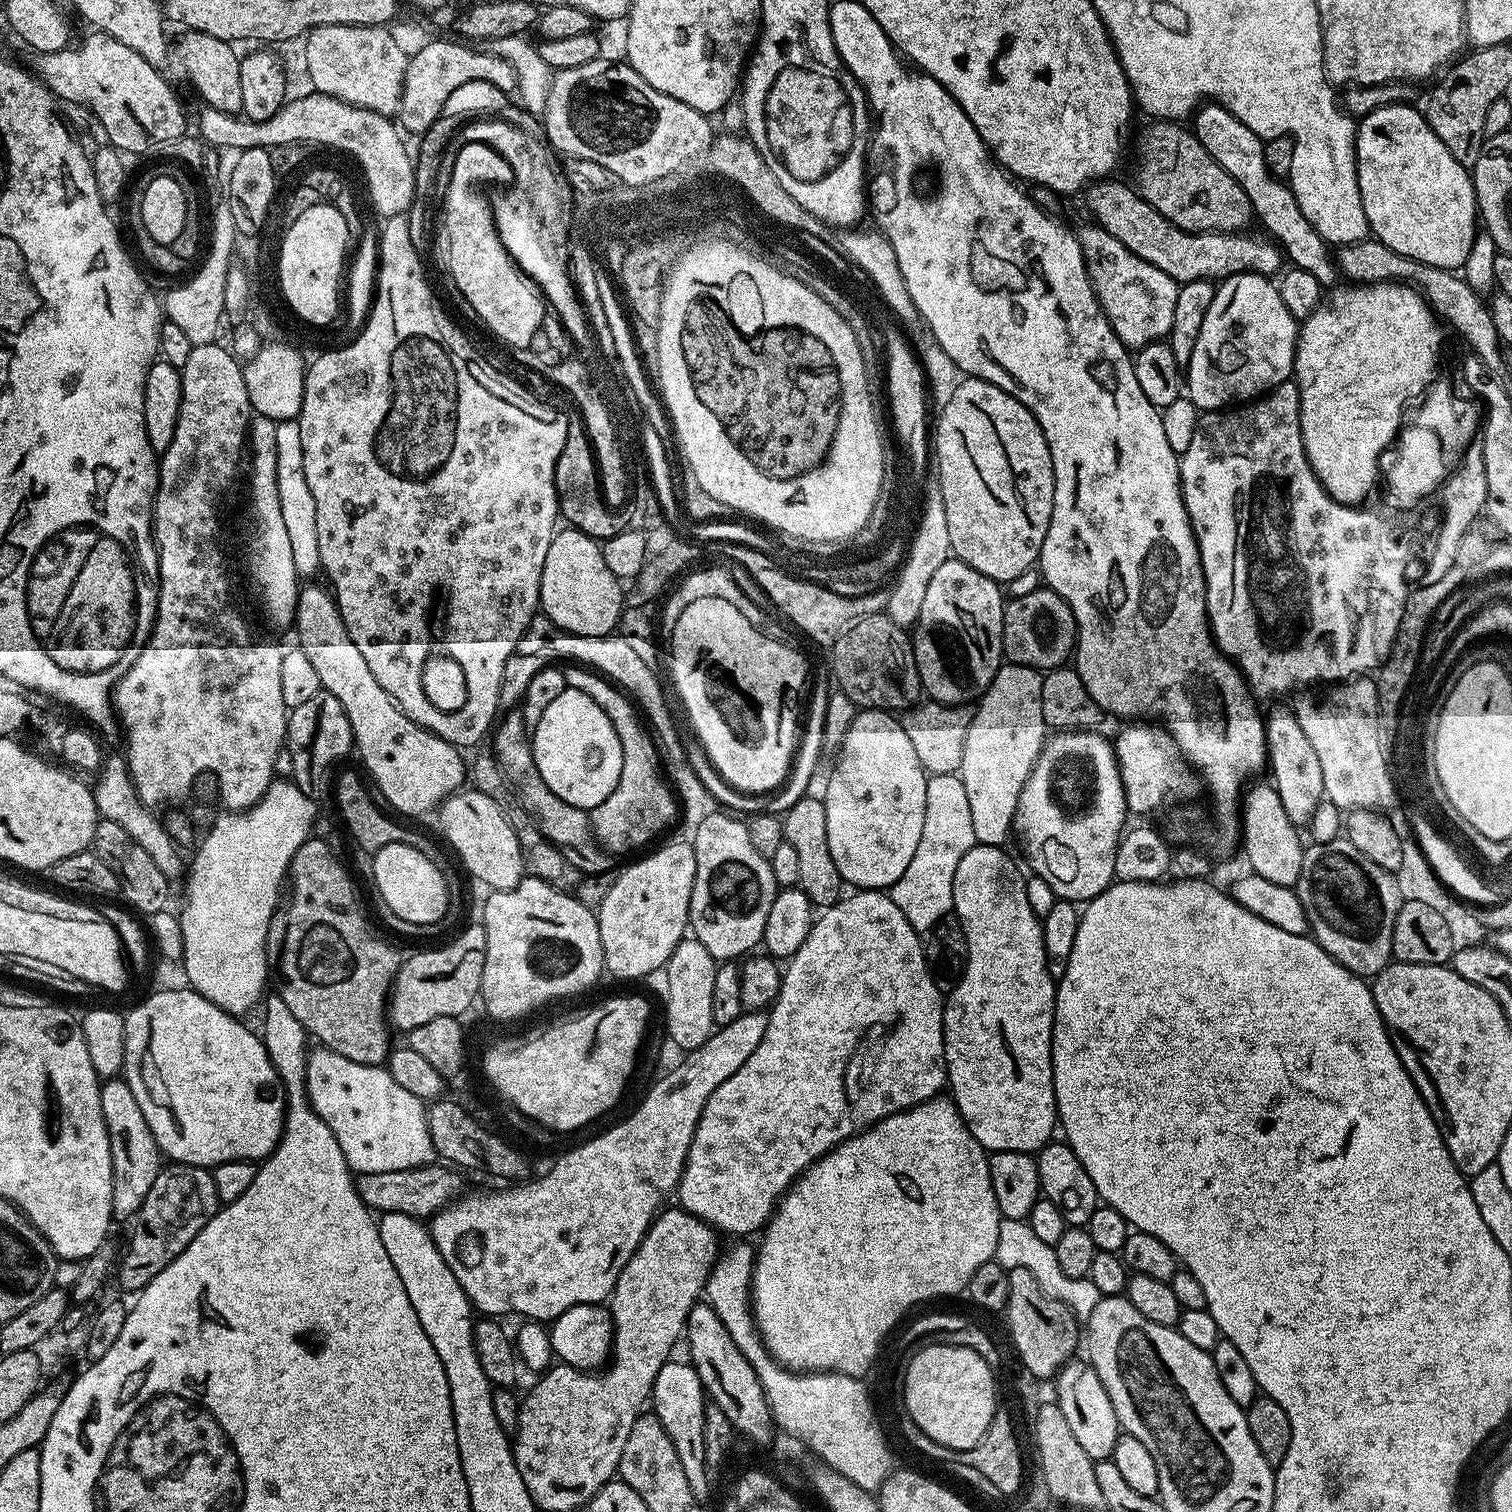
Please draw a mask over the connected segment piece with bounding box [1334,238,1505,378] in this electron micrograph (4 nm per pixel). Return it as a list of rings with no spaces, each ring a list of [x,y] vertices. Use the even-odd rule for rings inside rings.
[[[1375,238],[1360,241],[1359,244],[1345,244],[1335,253],[1334,261],[1339,269],[1339,275],[1353,285],[1361,284],[1398,284],[1415,285],[1428,302],[1428,307],[1436,313],[1441,321],[1449,320],[1458,335],[1464,336],[1469,344],[1471,355],[1477,356],[1486,366],[1491,376],[1503,377],[1505,349],[1498,338],[1498,330],[1494,330],[1494,318],[1491,307],[1484,304],[1479,293],[1473,291],[1464,281],[1463,275],[1457,274],[1451,268],[1439,268],[1416,262],[1414,258],[1400,256],[1390,246],[1386,246]]]

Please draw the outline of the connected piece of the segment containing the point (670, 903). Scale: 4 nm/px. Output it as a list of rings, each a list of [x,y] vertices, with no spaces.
[[[691,843],[664,844],[657,852],[642,857],[637,864],[630,865],[628,869],[625,867],[621,871],[620,877],[598,909],[607,975],[617,976],[620,980],[640,980],[659,968],[661,971],[667,965],[670,954],[674,954],[674,950],[680,945],[680,941],[685,939],[690,928],[688,911],[694,890],[695,873],[696,850]]]

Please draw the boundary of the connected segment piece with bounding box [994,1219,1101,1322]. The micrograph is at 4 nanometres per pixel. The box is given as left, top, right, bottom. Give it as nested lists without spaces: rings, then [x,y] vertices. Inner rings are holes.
[[[1001,1219],[998,1226],[998,1246],[994,1258],[1006,1269],[1030,1270],[1030,1274],[1034,1274],[1038,1286],[1042,1286],[1042,1290],[1046,1290],[1046,1294],[1050,1294],[1050,1298],[1058,1298],[1058,1302],[1065,1304],[1076,1315],[1077,1321],[1086,1322],[1090,1318],[1090,1314],[1094,1314],[1094,1306],[1098,1306],[1101,1298],[1098,1286],[1094,1286],[1094,1282],[1087,1278],[1070,1278],[1058,1266],[1053,1245],[1041,1242],[1034,1235],[1034,1230],[1030,1230],[1027,1220]]]

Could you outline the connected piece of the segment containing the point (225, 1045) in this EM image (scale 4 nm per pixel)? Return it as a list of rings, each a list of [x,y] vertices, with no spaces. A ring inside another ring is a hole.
[[[191,987],[182,990],[166,990],[165,992],[153,991],[152,996],[145,998],[141,1004],[133,1006],[124,1016],[124,1041],[126,1042],[126,1054],[124,1055],[124,1070],[122,1079],[128,1083],[130,1090],[134,1090],[134,1098],[138,1098],[138,1106],[146,1117],[146,1126],[154,1134],[161,1153],[169,1161],[177,1164],[189,1164],[209,1170],[222,1162],[234,1162],[235,1160],[250,1160],[263,1162],[271,1156],[276,1149],[276,1143],[280,1141],[280,1135],[284,1133],[284,1121],[286,1119],[286,1093],[283,1087],[277,1086],[278,1077],[276,1067],[268,1057],[268,1051],[263,1039],[256,1036],[243,1024],[243,1019],[237,1018],[231,1012],[223,1012],[218,1005],[210,1002],[202,993]]]

